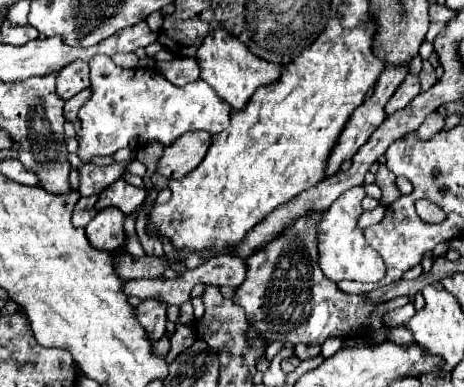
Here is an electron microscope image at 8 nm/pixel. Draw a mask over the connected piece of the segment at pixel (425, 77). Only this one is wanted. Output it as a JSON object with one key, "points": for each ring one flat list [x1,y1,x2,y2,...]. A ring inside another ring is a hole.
{"points":[[423,61,423,66,419,73,419,78,422,92,426,92,436,83,436,72,429,61]]}

